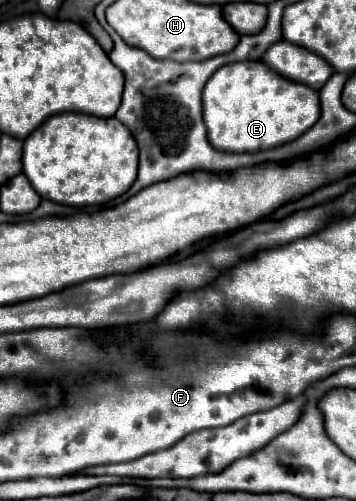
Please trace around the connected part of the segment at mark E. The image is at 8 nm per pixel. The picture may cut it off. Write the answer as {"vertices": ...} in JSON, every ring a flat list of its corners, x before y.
{"vertices":[[262,60,232,62,216,70,204,86,202,106,212,146,226,152,254,152,286,144,320,118,318,92,280,76]]}

